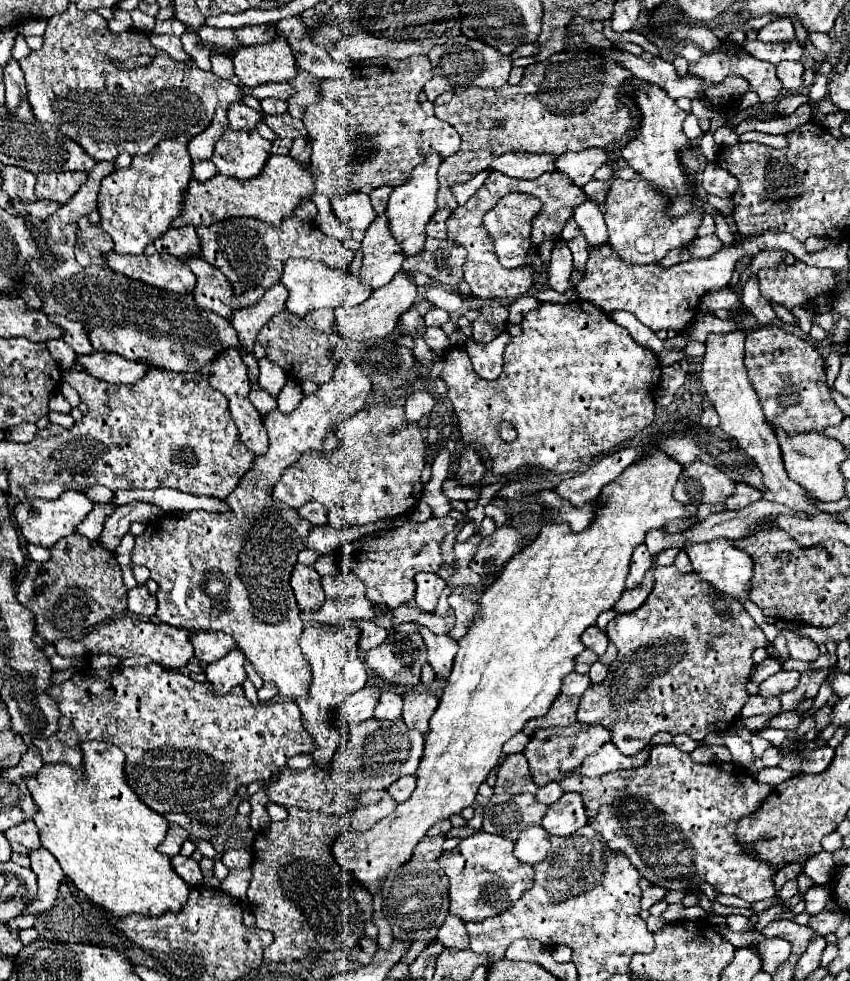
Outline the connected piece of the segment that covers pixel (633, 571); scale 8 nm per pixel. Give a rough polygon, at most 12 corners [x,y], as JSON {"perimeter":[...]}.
{"perimeter":[[644,545],[630,559],[626,589],[640,585],[644,573],[654,565]]}

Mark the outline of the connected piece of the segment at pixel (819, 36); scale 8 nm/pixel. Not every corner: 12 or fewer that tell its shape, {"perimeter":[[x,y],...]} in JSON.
{"perimeter":[[810,33],[816,49],[828,53],[832,39],[828,33]]}

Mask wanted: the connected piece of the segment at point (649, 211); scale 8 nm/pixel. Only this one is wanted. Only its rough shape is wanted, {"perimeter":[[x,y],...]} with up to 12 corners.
{"perimeter":[[640,177],[614,179],[608,245],[648,265],[696,237],[700,215],[664,215],[666,199]]}

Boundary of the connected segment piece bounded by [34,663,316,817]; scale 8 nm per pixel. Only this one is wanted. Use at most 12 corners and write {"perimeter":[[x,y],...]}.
{"perimeter":[[82,667],[48,689],[44,765],[126,755],[156,813],[226,807],[316,749],[294,701],[176,669]]}

